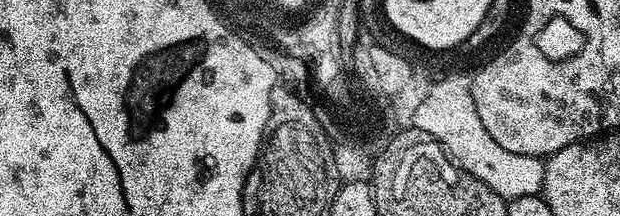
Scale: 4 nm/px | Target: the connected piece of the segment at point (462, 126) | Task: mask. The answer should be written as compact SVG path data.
M453 80L445 82L445 85L438 85L425 105L418 110L418 120L412 128L418 134L438 141L462 171L487 183L487 187L491 187L491 191L501 197L536 197L541 193L541 184L545 178L545 161L531 155L515 155L499 147L499 143L491 139L491 135L486 135L474 113L465 81Z

